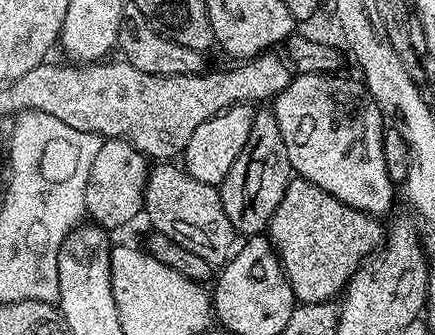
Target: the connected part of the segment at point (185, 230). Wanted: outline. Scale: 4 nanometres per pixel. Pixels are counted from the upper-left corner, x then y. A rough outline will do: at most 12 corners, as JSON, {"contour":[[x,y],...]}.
{"contour":[[156,165],[143,192],[150,228],[214,267],[237,234],[218,188]]}

